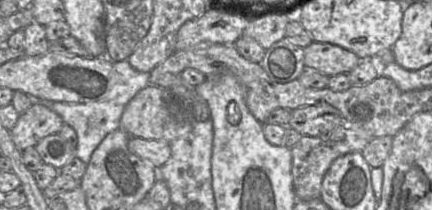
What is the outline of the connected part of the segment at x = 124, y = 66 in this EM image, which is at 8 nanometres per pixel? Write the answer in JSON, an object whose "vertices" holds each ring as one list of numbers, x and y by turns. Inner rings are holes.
{"vertices":[[128,60,120,62,113,62,114,64,114,85,109,95,100,102,78,104,78,103,65,103,57,101,34,101,40,102,53,110,55,113,61,116,64,123,70,125,77,134,77,148,75,155,82,160,85,164,88,164,91,160,92,154,103,139,111,132,120,129,120,120,126,105,132,100,132,98,142,89,150,84,150,73,140,72,134,69]]}

